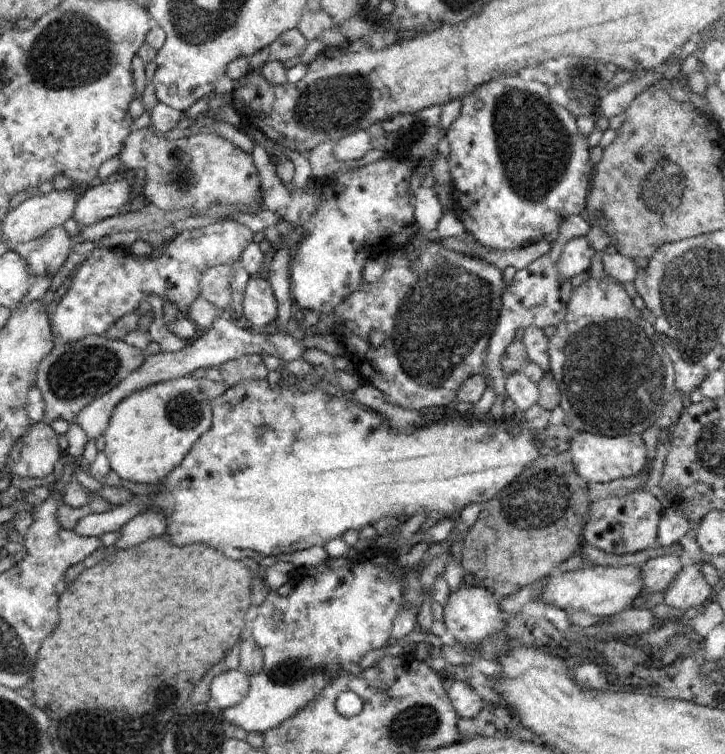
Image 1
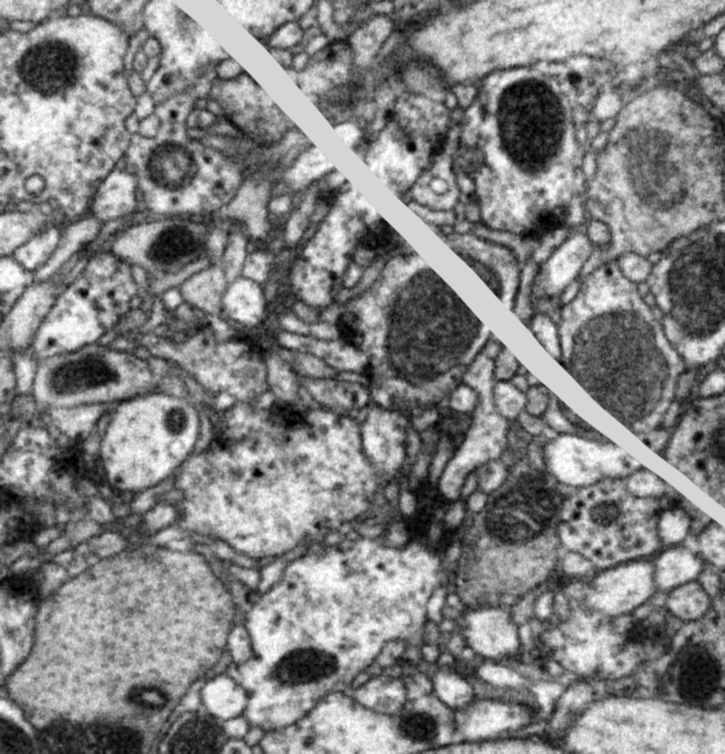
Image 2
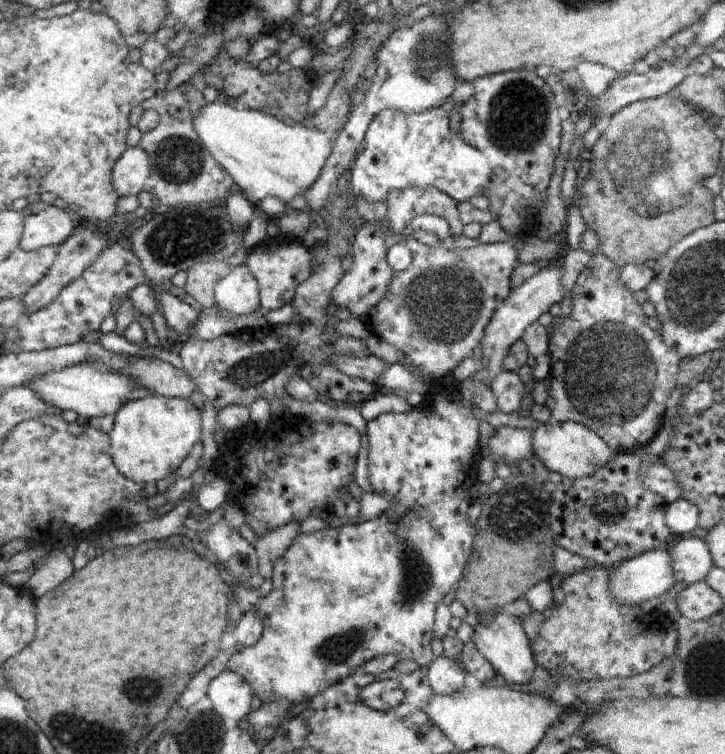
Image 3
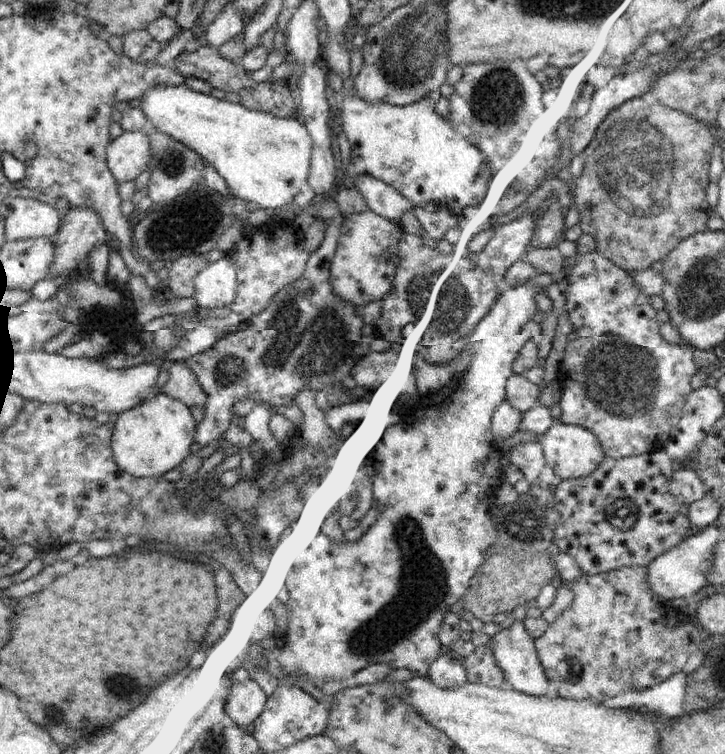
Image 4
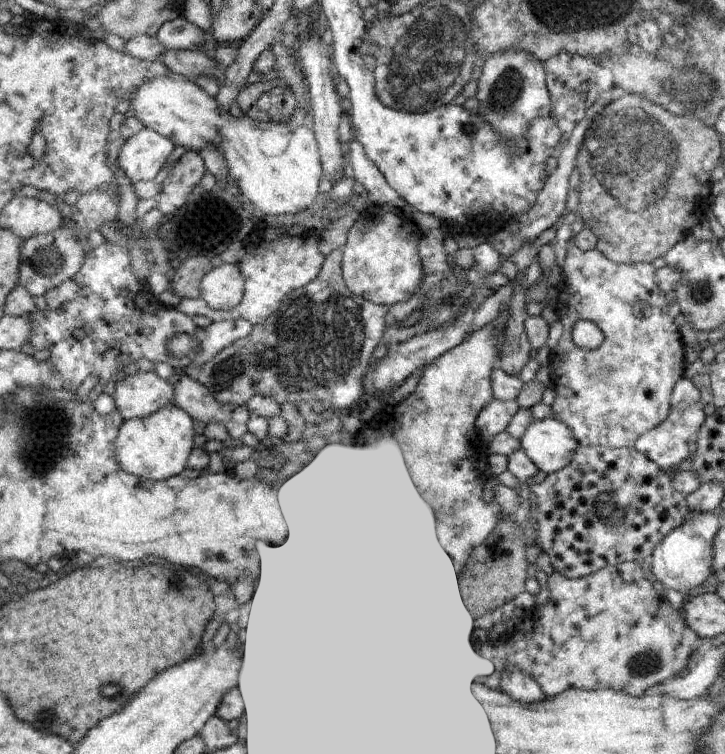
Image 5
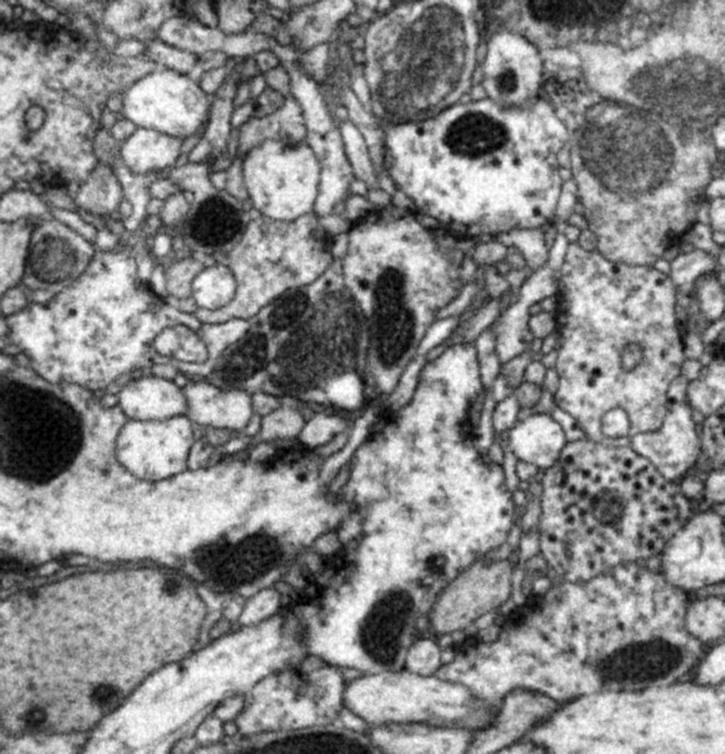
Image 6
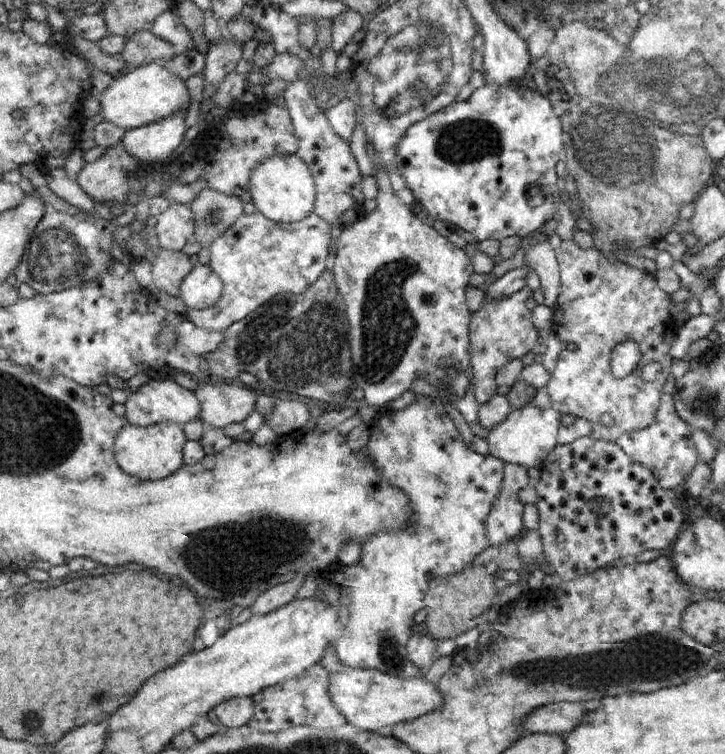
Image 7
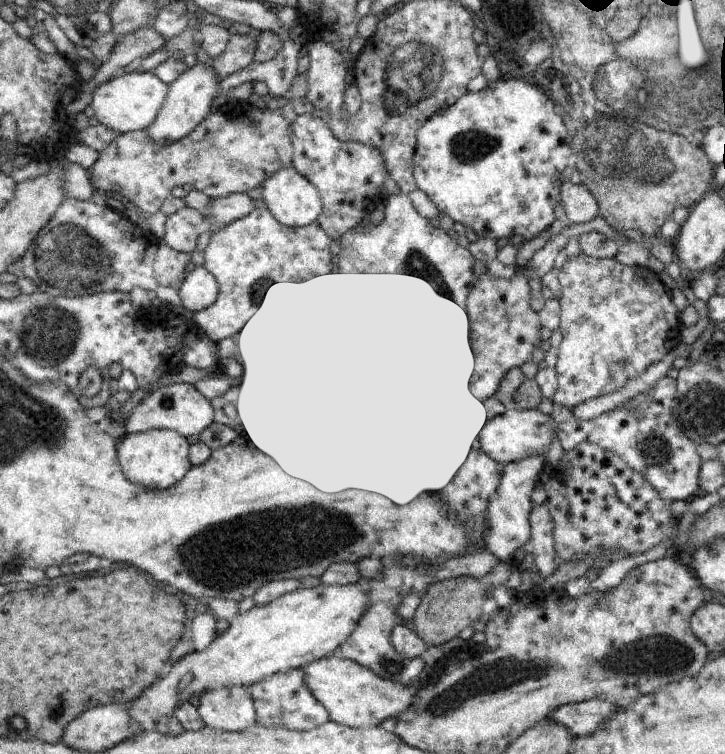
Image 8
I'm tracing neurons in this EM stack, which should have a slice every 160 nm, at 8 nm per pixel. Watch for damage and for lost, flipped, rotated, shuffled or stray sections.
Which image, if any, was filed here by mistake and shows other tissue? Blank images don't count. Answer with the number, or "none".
none

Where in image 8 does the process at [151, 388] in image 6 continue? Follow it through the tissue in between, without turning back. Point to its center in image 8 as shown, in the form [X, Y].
[180, 407]

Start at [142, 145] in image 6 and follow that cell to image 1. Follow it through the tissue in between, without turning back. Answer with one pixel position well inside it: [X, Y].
[103, 202]

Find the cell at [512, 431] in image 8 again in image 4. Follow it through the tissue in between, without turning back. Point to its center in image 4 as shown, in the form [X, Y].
[571, 451]

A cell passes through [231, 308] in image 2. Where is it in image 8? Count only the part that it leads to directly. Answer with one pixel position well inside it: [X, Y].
[199, 292]

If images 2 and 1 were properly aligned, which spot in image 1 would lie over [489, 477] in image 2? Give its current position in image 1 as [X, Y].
[497, 469]

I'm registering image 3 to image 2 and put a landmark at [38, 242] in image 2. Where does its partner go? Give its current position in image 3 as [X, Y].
[45, 234]

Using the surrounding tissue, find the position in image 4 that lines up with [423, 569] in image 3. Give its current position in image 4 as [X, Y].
[435, 573]

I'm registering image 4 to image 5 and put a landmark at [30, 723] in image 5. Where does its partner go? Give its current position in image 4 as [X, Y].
[27, 718]

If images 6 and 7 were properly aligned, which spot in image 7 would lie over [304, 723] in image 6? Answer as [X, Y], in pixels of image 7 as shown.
[309, 724]

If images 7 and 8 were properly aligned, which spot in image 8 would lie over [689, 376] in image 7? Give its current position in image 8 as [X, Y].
[694, 377]

